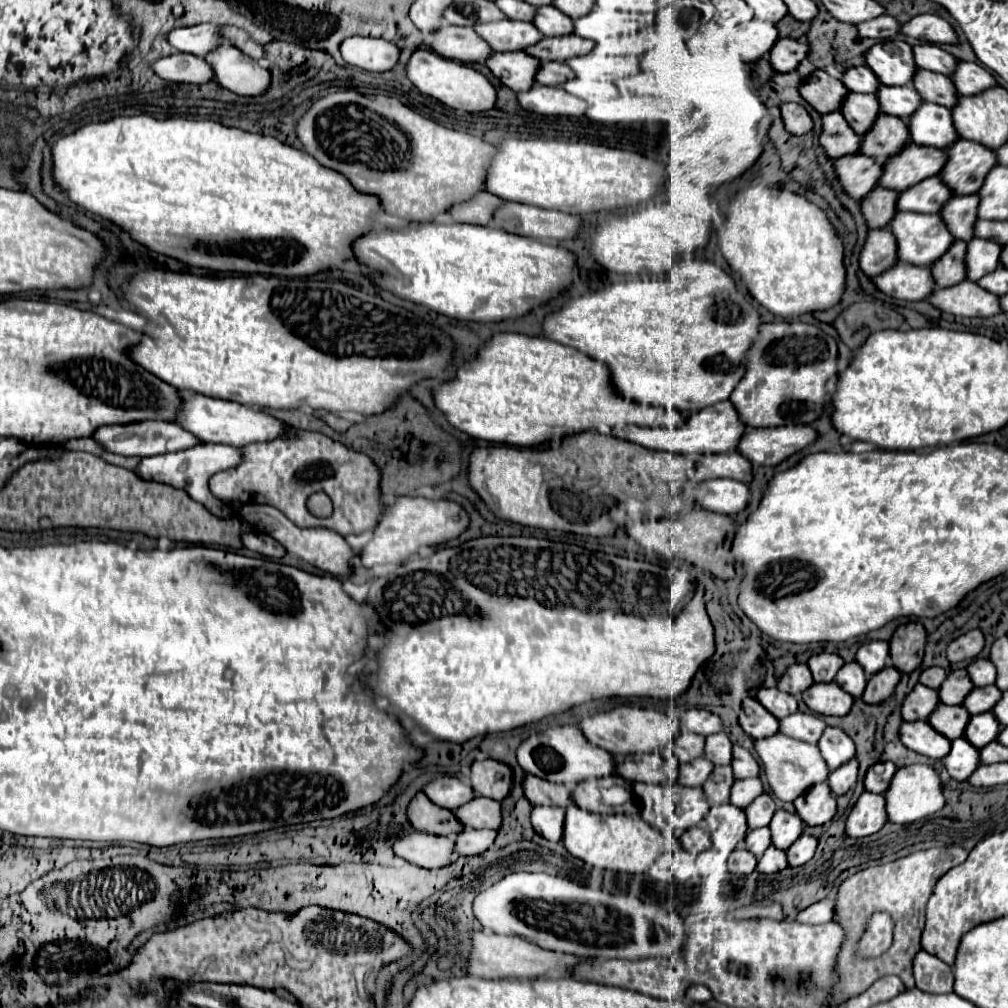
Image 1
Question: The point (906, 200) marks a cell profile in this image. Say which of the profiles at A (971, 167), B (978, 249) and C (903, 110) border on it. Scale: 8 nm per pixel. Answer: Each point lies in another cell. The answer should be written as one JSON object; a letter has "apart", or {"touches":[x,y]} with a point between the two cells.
{"A":{"touches":[946,184]},"B":"apart","C":"apart"}

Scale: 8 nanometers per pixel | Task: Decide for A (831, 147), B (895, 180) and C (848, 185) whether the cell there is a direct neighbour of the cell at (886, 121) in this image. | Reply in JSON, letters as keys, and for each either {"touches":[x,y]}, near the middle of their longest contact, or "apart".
{"A":{"touches":[860,143]},"B":{"touches":[895,153]},"C":{"touches":[871,157]}}

